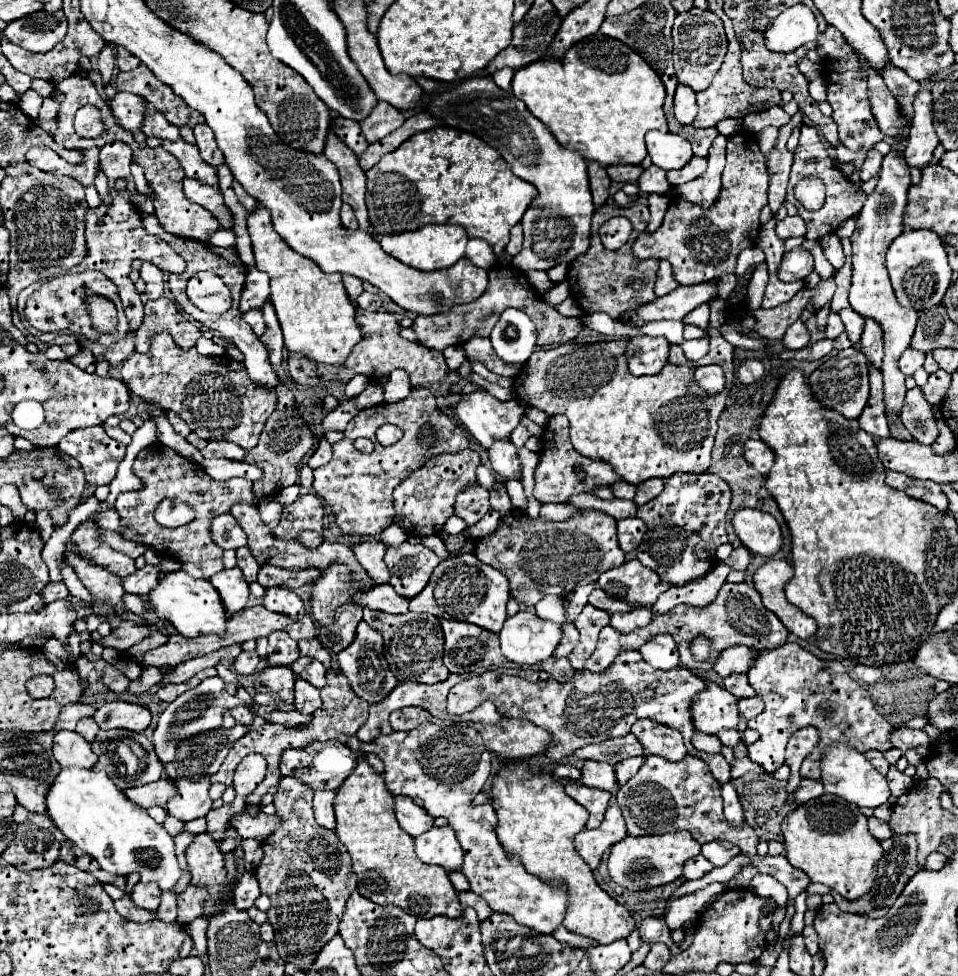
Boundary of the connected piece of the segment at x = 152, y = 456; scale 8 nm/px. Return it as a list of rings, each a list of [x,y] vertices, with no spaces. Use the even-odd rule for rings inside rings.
[[[151,444],[143,448],[133,464],[133,472],[143,480],[143,488],[139,492],[125,492],[117,496],[115,508],[121,516],[119,534],[123,534],[127,540],[141,542],[145,546],[151,546],[161,558],[175,558],[179,562],[193,562],[203,570],[205,578],[211,578],[213,574],[223,570],[223,548],[217,546],[211,538],[211,520],[223,512],[229,512],[233,504],[245,502],[255,506],[255,494],[253,494],[253,482],[245,478],[231,478],[225,482],[217,482],[207,472],[197,466],[189,464],[189,460],[183,460],[173,448],[163,444]],[[161,498],[177,498],[185,504],[189,504],[195,510],[195,520],[191,520],[185,526],[179,528],[161,528],[159,522],[153,518],[155,506],[161,502]]]

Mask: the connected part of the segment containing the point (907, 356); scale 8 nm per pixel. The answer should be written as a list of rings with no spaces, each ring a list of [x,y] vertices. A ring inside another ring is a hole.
[[[909,346],[909,348],[903,352],[903,356],[899,358],[899,368],[901,368],[901,372],[903,372],[905,376],[911,376],[917,368],[923,366],[923,360],[925,360],[925,354],[923,354],[921,350],[915,350],[915,348]]]

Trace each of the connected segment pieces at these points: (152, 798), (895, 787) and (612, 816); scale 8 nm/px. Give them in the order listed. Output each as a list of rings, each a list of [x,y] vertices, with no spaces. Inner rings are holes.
[[[161,778],[157,782],[145,784],[145,786],[125,790],[125,796],[129,800],[133,800],[135,804],[141,804],[141,808],[151,808],[153,804],[165,806],[167,800],[173,798],[175,794],[177,794],[177,786],[171,778]]]
[[[889,768],[889,772],[887,772],[887,780],[889,780],[889,788],[891,788],[891,794],[895,796],[895,798],[899,798],[901,794],[905,794],[905,792],[909,792],[909,788],[913,788],[913,784],[915,784],[915,778],[909,778],[909,776],[905,776],[903,772],[899,772],[897,768]]]
[[[611,804],[599,828],[583,830],[575,836],[575,848],[581,854],[581,858],[589,864],[589,868],[597,870],[605,850],[611,848],[615,842],[623,840],[625,836],[627,836],[627,828],[621,816],[621,808],[617,804]]]

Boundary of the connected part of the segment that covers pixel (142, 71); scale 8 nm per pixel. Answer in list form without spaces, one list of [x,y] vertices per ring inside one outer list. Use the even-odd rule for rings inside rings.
[[[139,66],[133,72],[119,72],[115,84],[119,92],[131,92],[147,98],[175,126],[195,126],[199,122],[205,122],[197,110],[189,108],[177,94],[173,94],[167,84],[157,80],[153,72],[149,72],[149,68],[145,66]]]

